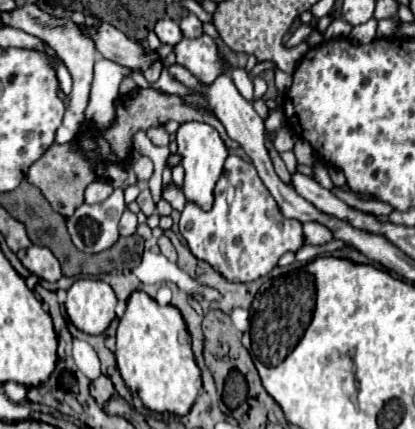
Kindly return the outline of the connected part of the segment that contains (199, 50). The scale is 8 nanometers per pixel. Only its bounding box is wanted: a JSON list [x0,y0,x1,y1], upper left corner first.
[174,35,224,83]

